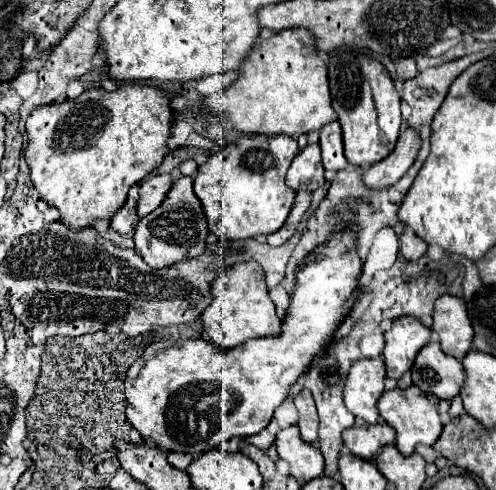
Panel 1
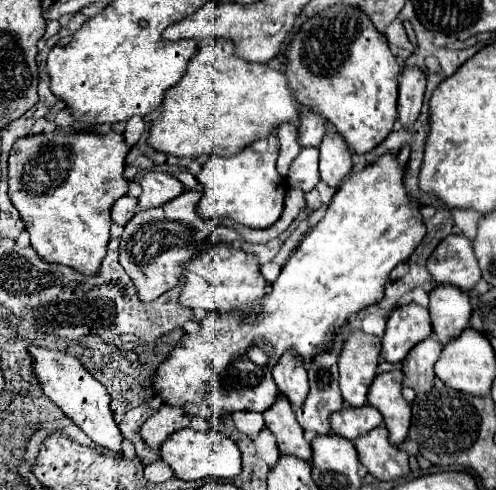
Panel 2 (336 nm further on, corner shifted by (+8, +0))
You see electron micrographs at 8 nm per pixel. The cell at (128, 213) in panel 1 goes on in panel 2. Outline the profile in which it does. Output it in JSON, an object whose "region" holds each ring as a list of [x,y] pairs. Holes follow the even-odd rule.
{"region":[[[122,196],[120,200],[116,200],[116,204],[112,208],[112,220],[118,226],[124,226],[134,214],[136,214],[136,198]]]}

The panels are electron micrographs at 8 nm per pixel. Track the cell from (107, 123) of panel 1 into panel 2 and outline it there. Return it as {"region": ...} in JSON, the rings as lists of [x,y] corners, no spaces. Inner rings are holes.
{"region":[[[72,128],[66,132],[54,130],[50,134],[38,134],[32,138],[24,136],[16,140],[8,158],[8,196],[26,224],[32,238],[32,248],[42,260],[76,268],[76,272],[84,272],[84,276],[100,270],[106,256],[106,244],[110,240],[110,208],[128,192],[128,182],[122,178],[128,150],[130,148],[126,146],[122,134],[76,132]]]}

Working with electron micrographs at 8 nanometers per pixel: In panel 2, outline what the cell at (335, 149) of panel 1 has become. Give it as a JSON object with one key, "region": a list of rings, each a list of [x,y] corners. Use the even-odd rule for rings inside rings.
{"region":[[[328,130],[320,144],[320,176],[332,188],[338,188],[346,174],[352,170],[352,158],[348,144],[336,130]]]}

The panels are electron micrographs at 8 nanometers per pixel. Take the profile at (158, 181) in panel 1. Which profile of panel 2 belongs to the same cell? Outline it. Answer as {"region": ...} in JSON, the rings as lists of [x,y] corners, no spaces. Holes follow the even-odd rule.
{"region":[[[166,172],[144,174],[140,180],[140,186],[142,186],[142,194],[138,198],[138,206],[144,210],[164,206],[166,202],[174,200],[184,192],[184,186]]]}

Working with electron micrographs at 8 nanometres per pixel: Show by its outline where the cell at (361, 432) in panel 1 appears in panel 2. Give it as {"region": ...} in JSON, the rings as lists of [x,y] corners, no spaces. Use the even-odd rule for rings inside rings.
{"region":[[[370,404],[360,406],[360,408],[342,408],[330,416],[332,432],[336,432],[348,440],[362,436],[380,424],[382,424],[382,416]]]}

